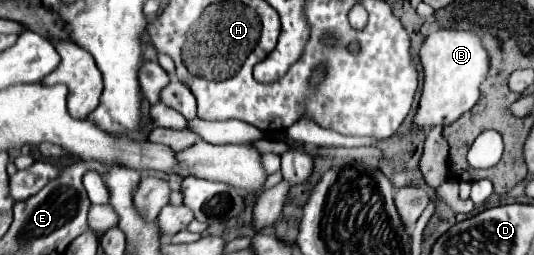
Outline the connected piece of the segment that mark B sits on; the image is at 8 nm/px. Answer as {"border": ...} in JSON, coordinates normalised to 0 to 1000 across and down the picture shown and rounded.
{"border":[[[824,110],[794,157],[787,188],[787,243],[794,259],[794,353],[775,478],[801,518],[809,494],[846,486],[895,400],[899,337],[918,275],[918,212],[895,133]]]}

